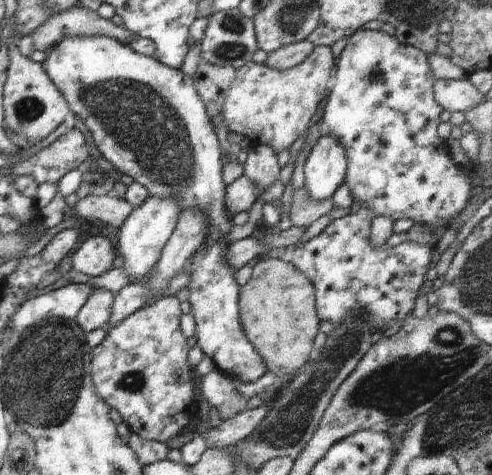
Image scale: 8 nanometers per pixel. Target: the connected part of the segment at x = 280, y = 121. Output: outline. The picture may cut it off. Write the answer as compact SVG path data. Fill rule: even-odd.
M315 46L305 61L288 70L274 70L265 64L245 62L236 70L233 85L227 92L222 113L229 131L248 137L252 146L265 144L278 154L288 147L297 148L312 120L315 119L317 105L328 96L335 66L333 53L327 46Z

